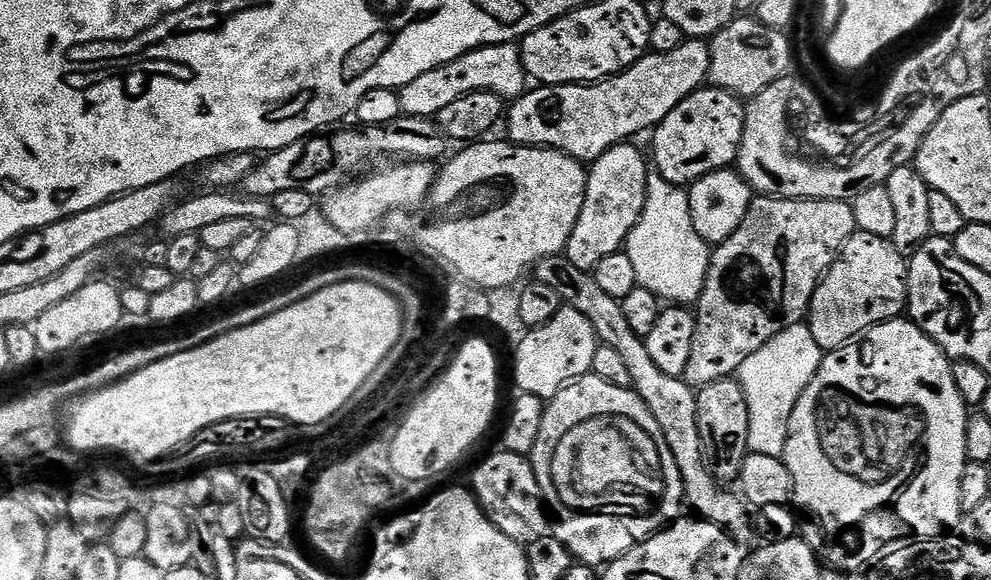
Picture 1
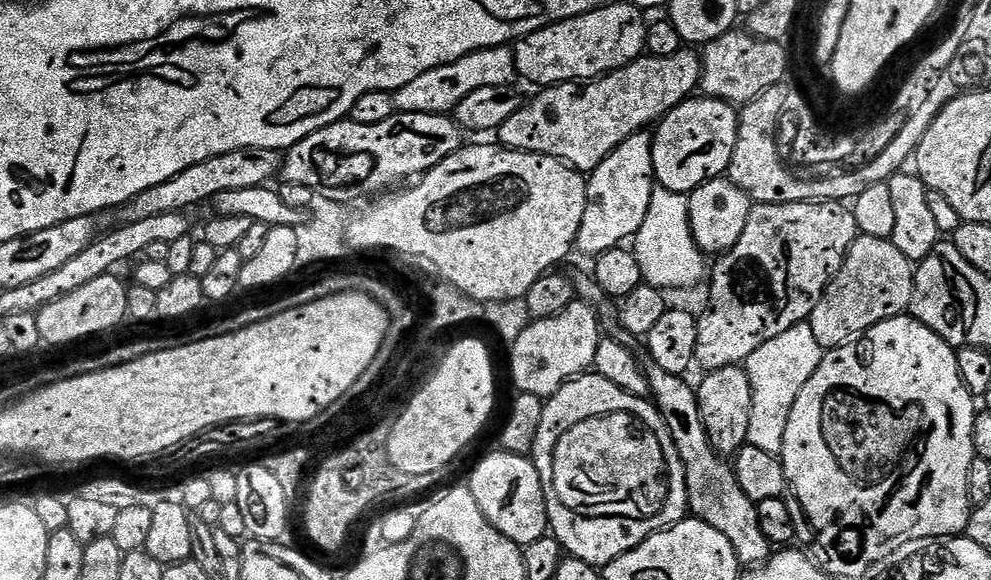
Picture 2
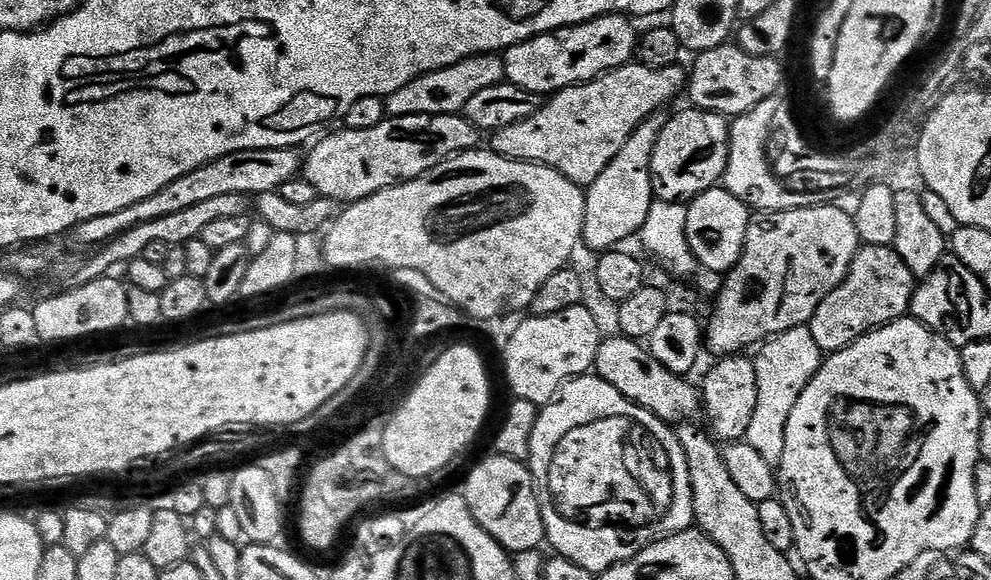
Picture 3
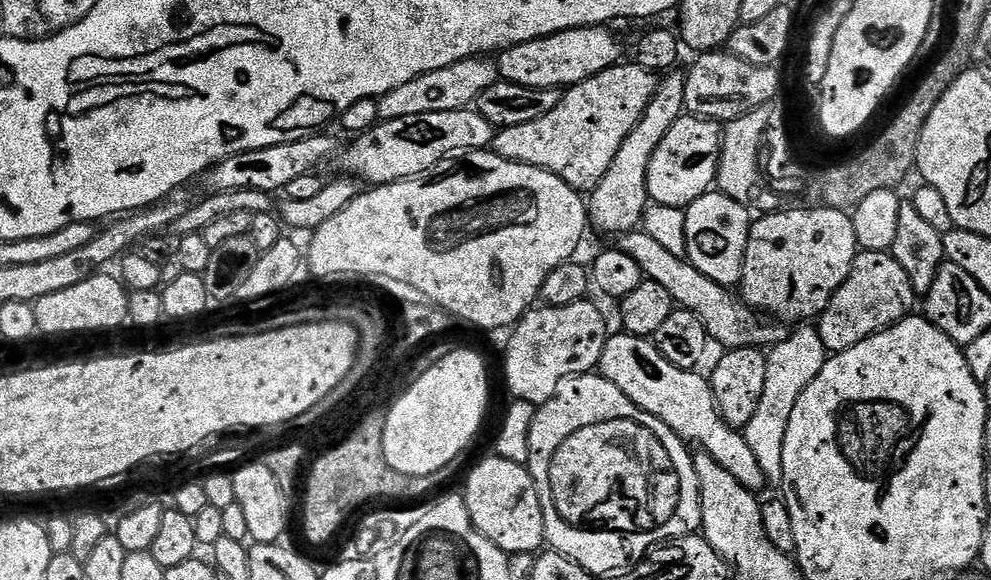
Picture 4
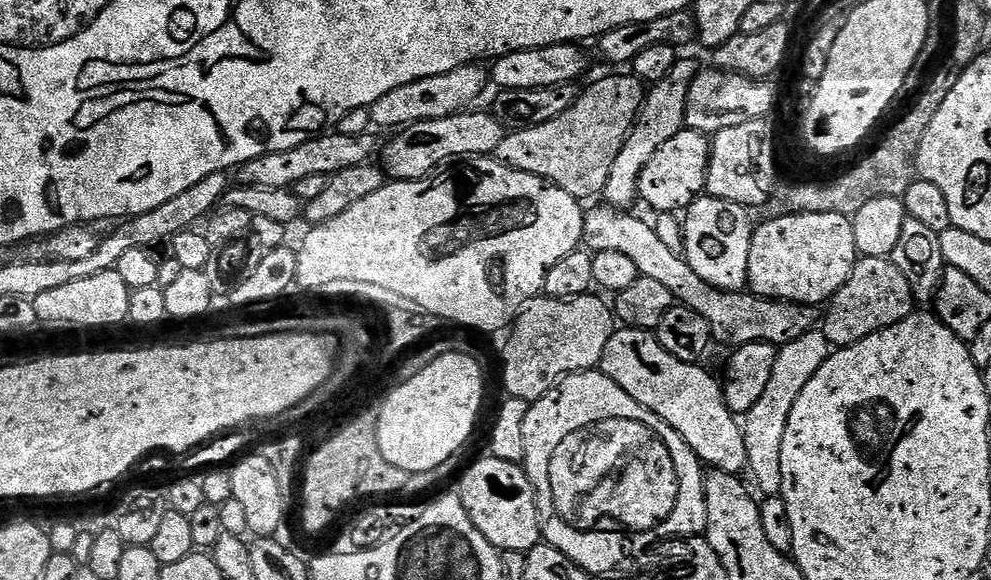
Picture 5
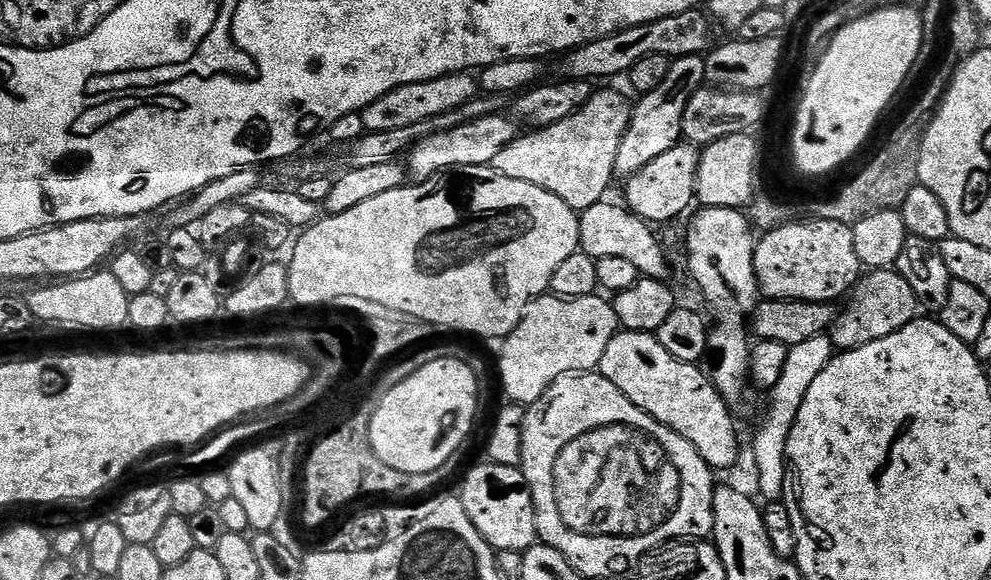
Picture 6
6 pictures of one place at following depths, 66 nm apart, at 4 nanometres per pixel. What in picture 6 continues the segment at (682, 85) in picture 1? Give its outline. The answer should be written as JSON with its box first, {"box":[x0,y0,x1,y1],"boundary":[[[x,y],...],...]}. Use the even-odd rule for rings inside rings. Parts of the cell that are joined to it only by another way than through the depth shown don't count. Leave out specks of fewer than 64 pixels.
{"box":[492,91,633,213],"boundary":[[[593,91],[588,101],[547,128],[525,131],[510,141],[492,160],[492,167],[510,178],[549,188],[576,213],[601,203],[616,176],[618,146],[628,129],[633,105],[619,92]]]}

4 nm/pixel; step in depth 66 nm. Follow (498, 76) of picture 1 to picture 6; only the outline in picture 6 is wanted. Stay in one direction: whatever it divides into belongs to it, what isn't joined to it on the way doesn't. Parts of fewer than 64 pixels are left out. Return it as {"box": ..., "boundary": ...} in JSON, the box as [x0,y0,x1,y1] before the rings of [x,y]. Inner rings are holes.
{"box":[363,72,477,132],"boundary":[[[452,72],[449,76],[439,76],[426,82],[398,86],[363,109],[364,127],[370,132],[385,132],[398,130],[398,126],[414,126],[414,122],[422,122],[426,118],[434,118],[440,113],[461,108],[477,94],[477,77],[468,72]]]}

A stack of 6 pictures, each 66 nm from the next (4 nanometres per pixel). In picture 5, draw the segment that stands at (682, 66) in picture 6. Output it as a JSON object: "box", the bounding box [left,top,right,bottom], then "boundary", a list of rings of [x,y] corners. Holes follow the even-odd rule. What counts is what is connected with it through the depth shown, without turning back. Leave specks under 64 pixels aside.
{"box":[602,59,698,210],"boundary":[[[677,59],[674,70],[670,70],[666,78],[662,78],[647,89],[644,104],[640,107],[640,115],[636,117],[636,122],[632,125],[622,150],[618,150],[618,158],[614,158],[610,178],[606,178],[602,200],[607,207],[628,210],[631,209],[628,207],[632,203],[637,203],[640,194],[640,179],[646,162],[650,162],[650,158],[654,158],[654,154],[658,154],[658,150],[666,146],[670,138],[674,138],[674,134],[678,134],[686,127],[684,122],[686,102],[697,71],[698,65],[694,61]]]}

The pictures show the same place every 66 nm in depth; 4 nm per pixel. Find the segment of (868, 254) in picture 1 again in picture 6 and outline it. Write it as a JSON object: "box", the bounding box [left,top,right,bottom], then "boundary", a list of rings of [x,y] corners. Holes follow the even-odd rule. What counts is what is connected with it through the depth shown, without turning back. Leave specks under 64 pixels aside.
{"box":[830,270,918,350],"boundary":[[[872,270],[861,275],[847,300],[848,305],[842,308],[830,329],[832,347],[836,350],[861,348],[878,338],[886,338],[902,330],[902,326],[918,316],[914,290],[910,290],[906,278],[902,278],[895,270]]]}

